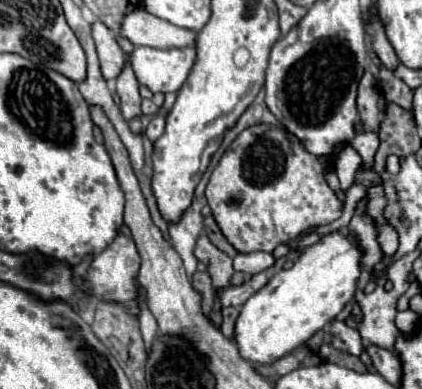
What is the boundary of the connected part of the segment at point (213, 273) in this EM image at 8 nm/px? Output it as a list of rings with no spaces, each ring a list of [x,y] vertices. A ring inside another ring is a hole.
[[[206,234],[200,236],[196,244],[196,258],[208,266],[208,274],[212,278],[214,286],[230,286],[230,278],[234,274],[232,258],[218,250]]]

